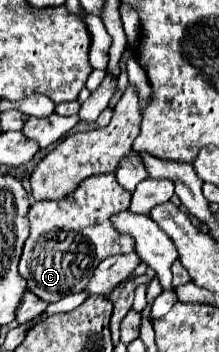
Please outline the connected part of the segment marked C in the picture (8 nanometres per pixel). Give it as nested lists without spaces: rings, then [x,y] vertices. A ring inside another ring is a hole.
[[[97,174],[95,178],[83,180],[67,198],[57,200],[43,200],[43,202],[33,202],[31,210],[27,214],[29,218],[29,238],[25,240],[23,246],[23,256],[19,262],[19,274],[27,280],[27,290],[31,290],[35,296],[39,296],[45,302],[55,302],[61,300],[67,294],[83,292],[95,266],[109,256],[115,254],[129,254],[135,248],[135,242],[129,234],[119,234],[115,232],[111,224],[111,214],[121,212],[129,208],[131,194],[117,182],[115,174]]]

